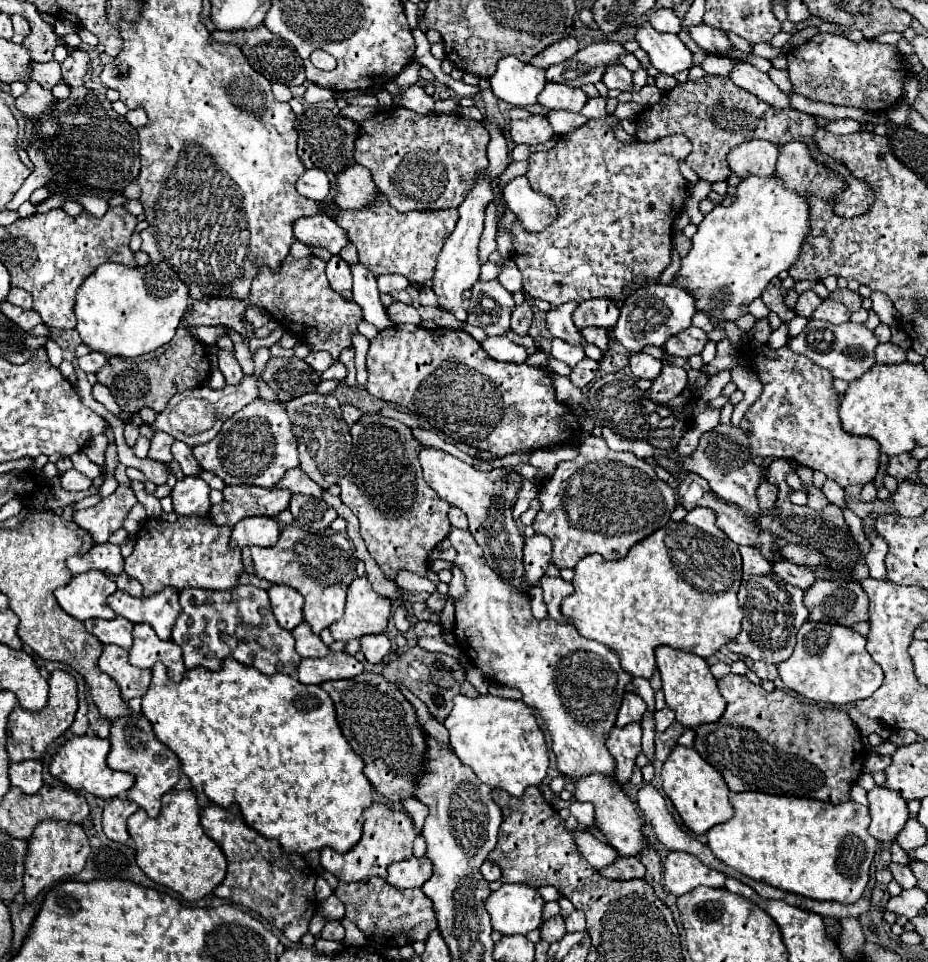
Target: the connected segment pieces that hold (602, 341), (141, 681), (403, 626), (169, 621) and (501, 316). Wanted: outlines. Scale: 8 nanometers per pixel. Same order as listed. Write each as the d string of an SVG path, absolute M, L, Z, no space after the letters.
M586 327L582 329L582 335L588 343L596 345L602 353L608 351L608 329L602 329L602 327Z
M104 645L104 651L98 659L98 667L118 683L124 701L146 695L152 679L152 671L130 665L126 649L116 645Z
M404 605L399 606L393 614L395 626L402 634L405 634L411 626L411 623L406 619L406 614Z
M166 587L152 597L130 597L124 591L116 591L108 597L108 605L116 615L126 617L132 623L150 623L160 639L170 639L172 627L180 613L178 591Z
M498 279L476 281L468 307L468 323L482 327L488 335L504 335L510 327L514 309L512 293L506 291Z

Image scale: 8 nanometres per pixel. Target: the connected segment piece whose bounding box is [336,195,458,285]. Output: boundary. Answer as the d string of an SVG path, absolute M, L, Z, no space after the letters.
M382 199L362 211L340 211L336 217L338 225L348 231L352 243L358 249L360 263L370 269L374 275L398 273L408 279L410 284L423 285L432 279L438 251L442 251L442 243L450 237L456 227L458 211L442 209L442 211L410 211L398 213L388 205L388 199Z

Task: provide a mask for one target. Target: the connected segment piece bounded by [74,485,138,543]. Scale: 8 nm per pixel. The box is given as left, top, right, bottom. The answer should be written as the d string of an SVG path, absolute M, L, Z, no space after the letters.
M120 485L112 495L100 499L98 505L74 511L74 523L86 529L94 543L108 543L110 535L122 527L126 515L136 503L134 491L128 485Z

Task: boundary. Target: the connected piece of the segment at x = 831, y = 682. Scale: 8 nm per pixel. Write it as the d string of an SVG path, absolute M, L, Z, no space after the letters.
M806 621L798 631L798 643L790 659L778 663L780 679L798 695L814 703L846 705L870 697L882 685L882 669L866 651L866 639L850 627Z

